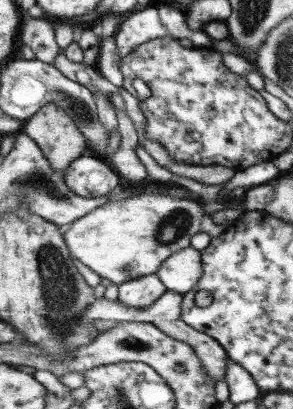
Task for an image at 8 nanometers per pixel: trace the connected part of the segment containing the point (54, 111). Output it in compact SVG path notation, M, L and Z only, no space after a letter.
M53 103L43 105L32 117L24 121L21 129L42 150L48 158L52 170L64 173L67 167L76 159L88 153L88 142L78 126L65 111Z

